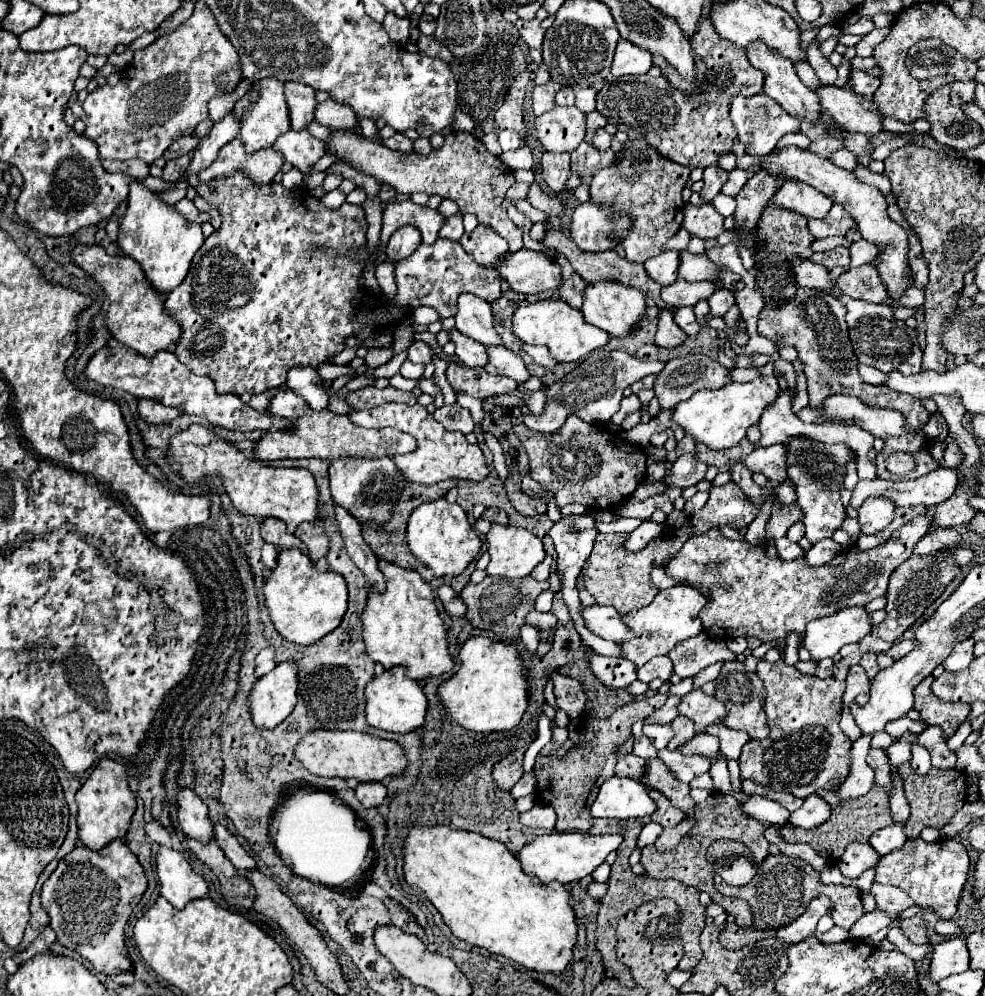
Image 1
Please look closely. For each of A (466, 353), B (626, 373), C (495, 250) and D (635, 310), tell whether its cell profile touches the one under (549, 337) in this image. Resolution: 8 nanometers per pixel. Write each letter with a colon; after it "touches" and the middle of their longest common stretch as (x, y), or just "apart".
A: apart
B: touches (595, 349)
C: apart
D: touches (592, 324)

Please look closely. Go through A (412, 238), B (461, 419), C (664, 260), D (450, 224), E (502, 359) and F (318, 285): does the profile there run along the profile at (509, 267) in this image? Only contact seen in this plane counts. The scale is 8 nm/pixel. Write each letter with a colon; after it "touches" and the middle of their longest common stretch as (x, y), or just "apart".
A: apart
B: apart
C: apart
D: apart
E: apart
F: touches (498, 273)

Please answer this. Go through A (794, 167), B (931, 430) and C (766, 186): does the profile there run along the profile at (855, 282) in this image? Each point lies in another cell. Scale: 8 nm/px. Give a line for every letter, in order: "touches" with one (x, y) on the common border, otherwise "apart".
A: touches (882, 280)
B: apart
C: apart

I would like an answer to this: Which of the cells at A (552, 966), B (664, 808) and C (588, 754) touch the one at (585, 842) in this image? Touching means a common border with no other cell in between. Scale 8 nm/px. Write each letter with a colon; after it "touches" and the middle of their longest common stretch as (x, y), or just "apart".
A: touches (536, 876)
B: apart
C: touches (571, 831)

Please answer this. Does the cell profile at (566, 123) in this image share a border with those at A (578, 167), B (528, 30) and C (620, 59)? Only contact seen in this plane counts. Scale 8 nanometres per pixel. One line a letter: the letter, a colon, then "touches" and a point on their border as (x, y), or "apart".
A: touches (577, 146)
B: apart
C: apart

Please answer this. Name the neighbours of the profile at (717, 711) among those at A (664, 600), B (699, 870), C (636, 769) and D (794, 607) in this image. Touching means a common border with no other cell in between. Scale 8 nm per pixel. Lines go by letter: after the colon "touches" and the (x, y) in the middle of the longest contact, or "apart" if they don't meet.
A: apart
B: apart
C: apart
D: apart

